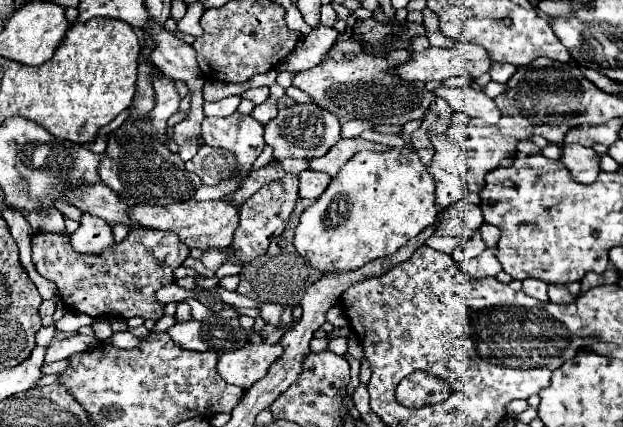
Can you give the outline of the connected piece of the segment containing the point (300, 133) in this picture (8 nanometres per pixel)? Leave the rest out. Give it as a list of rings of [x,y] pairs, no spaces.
[[[295,104],[285,110],[279,110],[277,118],[265,126],[263,138],[265,138],[265,144],[273,148],[275,160],[283,160],[283,158],[325,156],[329,148],[341,140],[339,134],[341,134],[341,124],[335,114],[325,112],[323,108],[317,108],[317,104]]]

